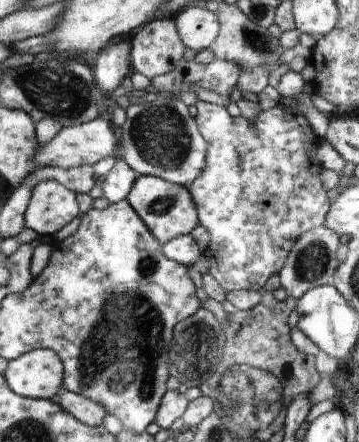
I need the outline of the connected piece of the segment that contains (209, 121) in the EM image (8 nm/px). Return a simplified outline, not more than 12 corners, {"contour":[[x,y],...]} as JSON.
{"contour":[[203,100],[208,273],[260,292],[327,221],[316,137]]}

